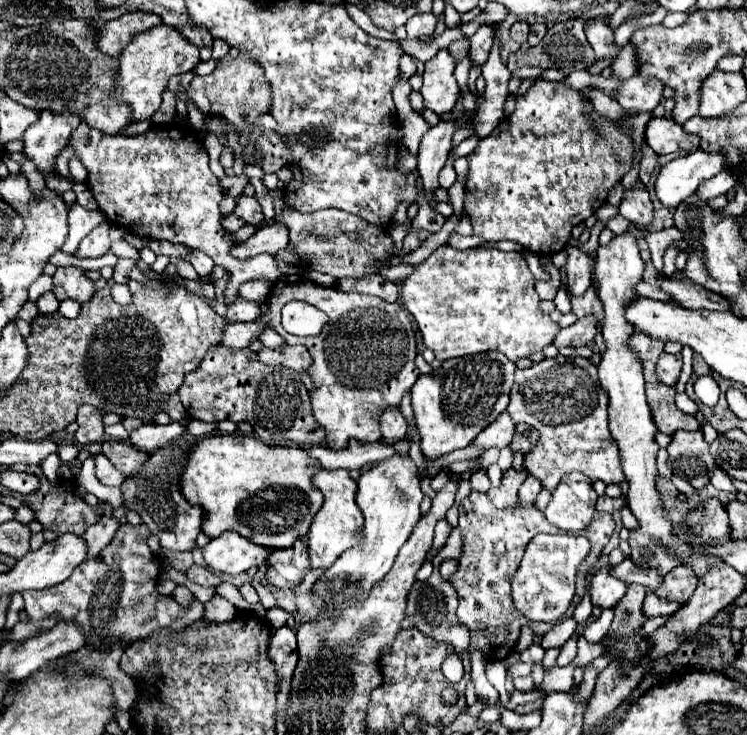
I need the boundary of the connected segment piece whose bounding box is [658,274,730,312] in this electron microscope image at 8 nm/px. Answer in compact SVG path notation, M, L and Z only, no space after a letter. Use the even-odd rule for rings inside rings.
M658 274L658 282L660 282L662 292L672 296L674 302L678 302L680 306L684 306L688 310L720 310L720 312L730 310L730 304L724 298L720 298L692 282L668 278L664 274Z

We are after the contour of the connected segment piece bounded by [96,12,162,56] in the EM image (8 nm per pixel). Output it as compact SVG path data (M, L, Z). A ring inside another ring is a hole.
M126 12L116 20L106 22L98 30L98 40L96 46L100 52L108 56L118 56L120 50L140 32L158 26L162 20L156 14L146 14L146 12Z

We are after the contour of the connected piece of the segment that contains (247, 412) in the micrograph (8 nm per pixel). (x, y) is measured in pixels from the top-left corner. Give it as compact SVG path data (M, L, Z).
M212 346L204 356L202 364L190 372L184 384L178 390L178 396L192 420L202 422L248 422L252 424L258 440L268 446L302 446L302 444L318 444L324 440L324 428L316 422L310 406L308 390L304 388L300 374L284 366L266 366L258 360L258 354L250 348L232 350L226 346Z

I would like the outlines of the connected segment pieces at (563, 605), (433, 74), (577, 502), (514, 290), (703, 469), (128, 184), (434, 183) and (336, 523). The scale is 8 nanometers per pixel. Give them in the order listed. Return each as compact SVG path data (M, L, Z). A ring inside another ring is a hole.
M536 534L528 546L518 572L512 578L512 598L526 618L552 622L564 616L574 596L574 576L582 560L590 554L590 542L572 534Z
M440 50L424 64L424 84L420 94L424 98L424 108L438 116L450 112L460 96L460 88L454 78L454 66L456 62L448 50Z
M572 472L552 492L544 514L556 528L564 532L578 532L592 522L596 500L598 496L592 490L592 482L584 478L584 474Z
M450 244L440 246L428 260L416 266L400 292L402 306L414 316L422 334L424 348L430 348L438 360L502 352L508 360L516 362L534 352L542 352L558 334L558 324L540 310L540 296L534 290L534 276L520 252L500 252L498 248L468 248L456 250Z
M676 430L666 450L670 454L670 464L674 464L680 456L696 462L696 488L704 488L710 482L710 474L716 466L716 460L708 450L702 430L696 430L696 432Z
M80 124L70 144L76 148L76 154L84 166L88 168L88 188L94 194L100 210L104 216L118 226L134 232L140 238L146 240L168 240L174 244L184 244L196 250L206 252L216 264L224 266L228 270L229 281L226 289L226 304L231 305L237 300L238 288L242 282L250 282L256 278L278 278L280 272L276 268L276 260L268 254L258 256L258 260L236 260L228 252L236 244L228 232L220 224L220 200L224 198L218 178L212 174L208 166L208 152L204 148L202 136L196 130L184 132L178 126L154 126L146 134L140 136L108 136L88 124Z
M464 116L458 122L440 122L438 126L430 128L422 142L420 142L420 150L418 150L418 172L422 176L422 184L424 184L424 194L426 194L426 202L428 206L436 206L438 200L432 196L438 186L438 174L448 158L450 152L450 142L452 142L452 134L464 126L468 122L468 116Z
M320 470L314 474L312 484L324 494L324 504L318 510L310 532L308 532L308 546L310 546L310 564L314 568L328 568L332 566L338 556L356 546L360 542L360 528L362 528L362 514L356 506L356 480L350 476L348 470Z

